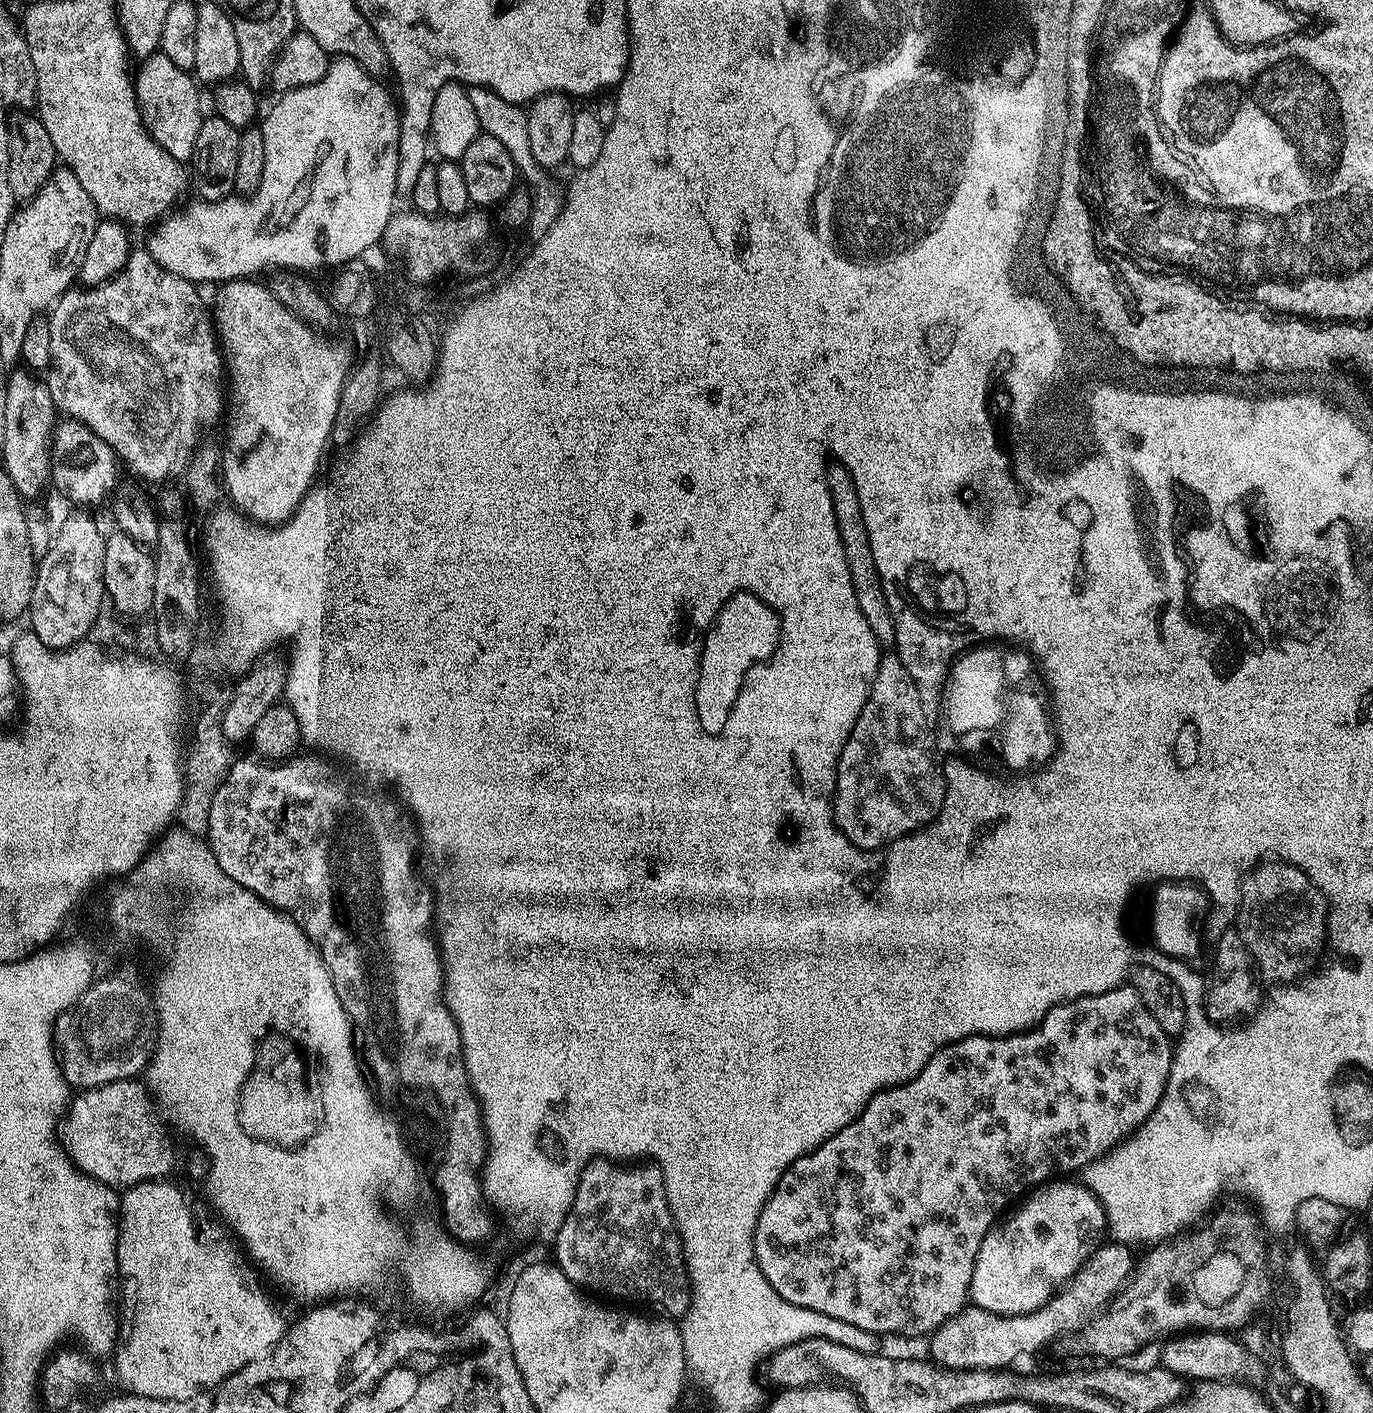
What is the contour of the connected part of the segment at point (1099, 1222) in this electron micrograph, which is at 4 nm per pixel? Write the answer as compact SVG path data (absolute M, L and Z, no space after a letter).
M1053 1178L1029 1191L1027 1193L1024 1205L1009 1218L1008 1221L997 1223L988 1233L986 1238L982 1238L982 1246L978 1246L978 1258L974 1262L974 1274L972 1275L972 1290L970 1300L975 1307L993 1312L999 1316L1025 1316L1043 1307L1048 1303L1061 1288L1067 1285L1068 1281L1080 1271L1081 1267L1087 1263L1089 1257L1096 1251L1098 1245L1105 1239L1106 1229L1108 1227L1108 1218L1104 1213L1104 1207L1100 1204L1100 1200L1092 1191L1082 1182L1076 1184L1072 1178Z

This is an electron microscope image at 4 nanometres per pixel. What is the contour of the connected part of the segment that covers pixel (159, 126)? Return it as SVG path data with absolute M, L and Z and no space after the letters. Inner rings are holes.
M156 51L152 56L143 57L140 73L135 73L136 104L146 130L174 158L191 161L194 146L198 142L198 130L202 119L200 92L197 81L185 69L174 66L170 58Z

